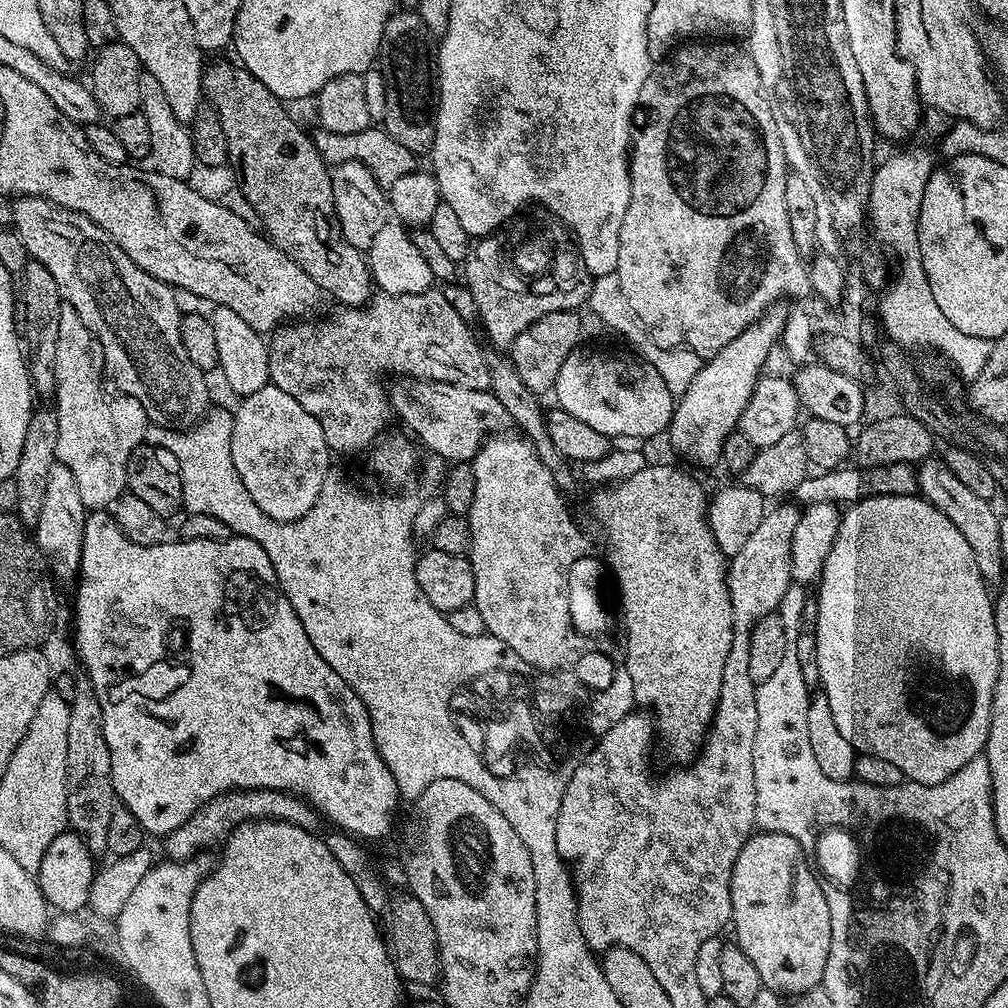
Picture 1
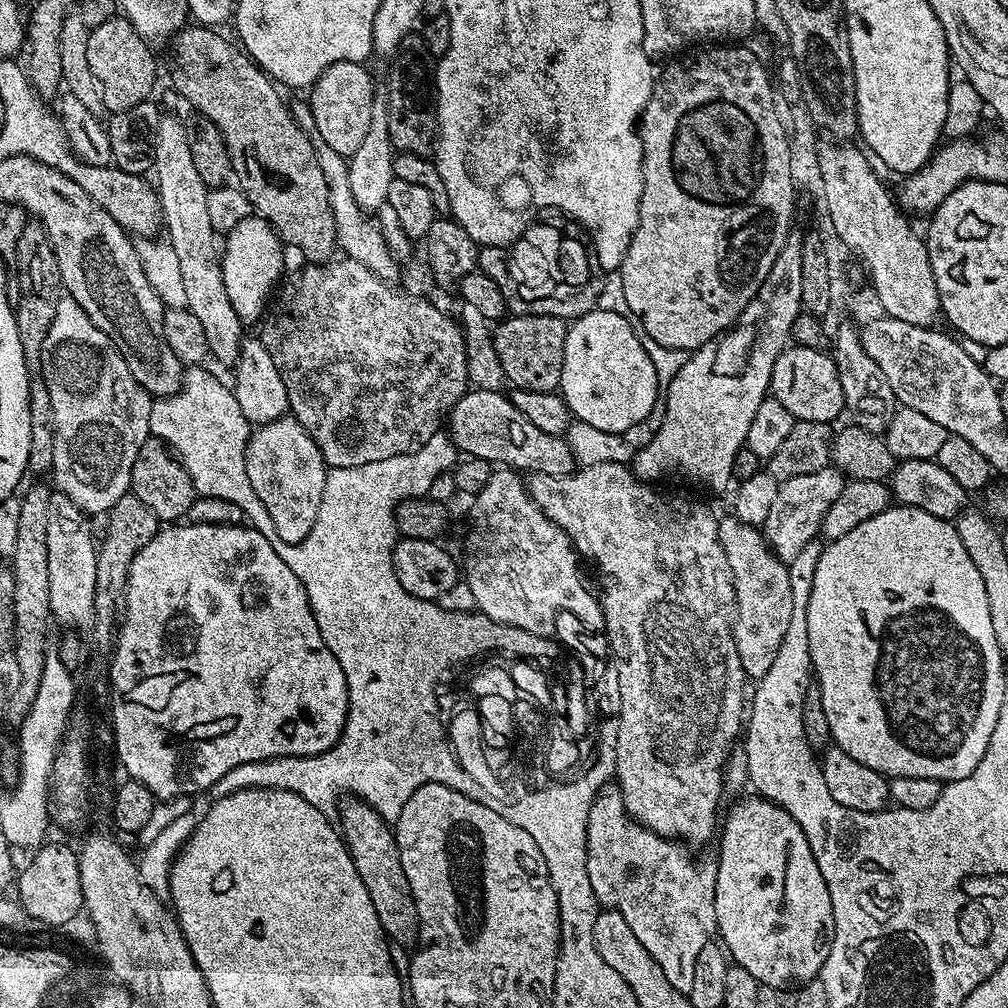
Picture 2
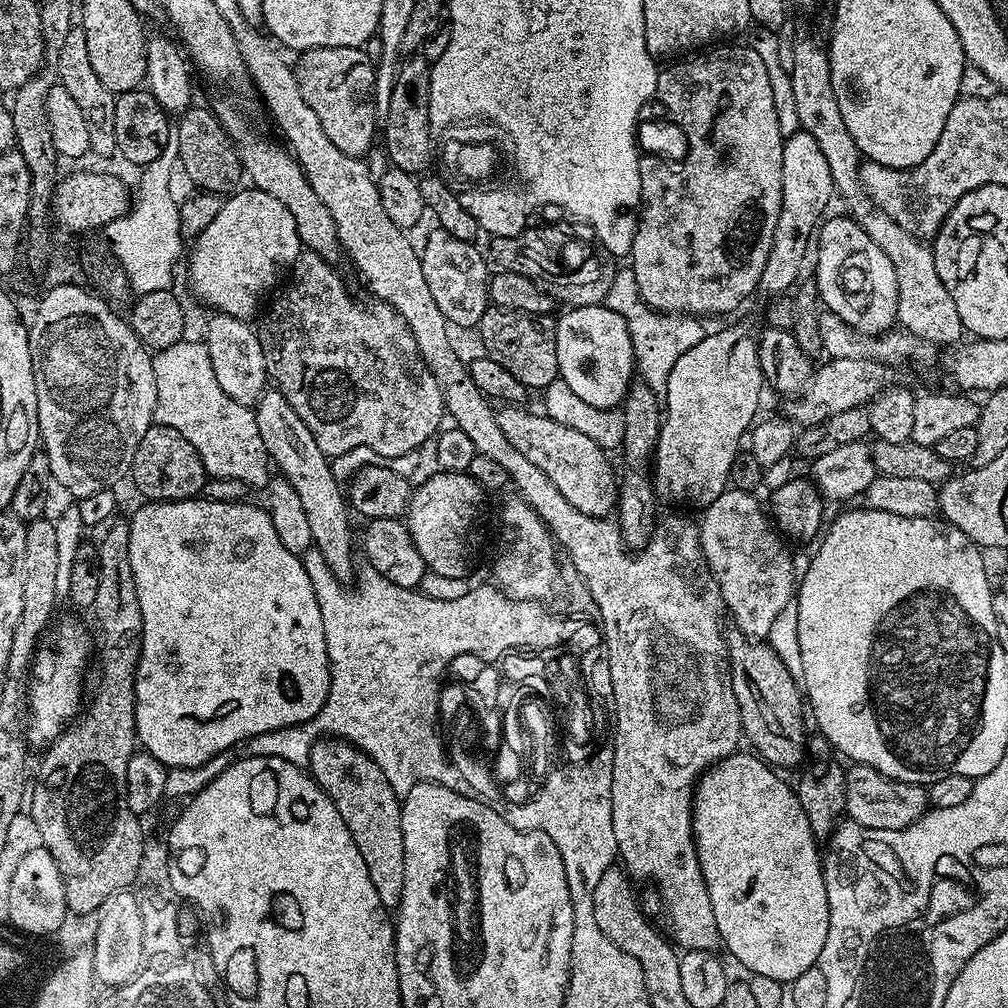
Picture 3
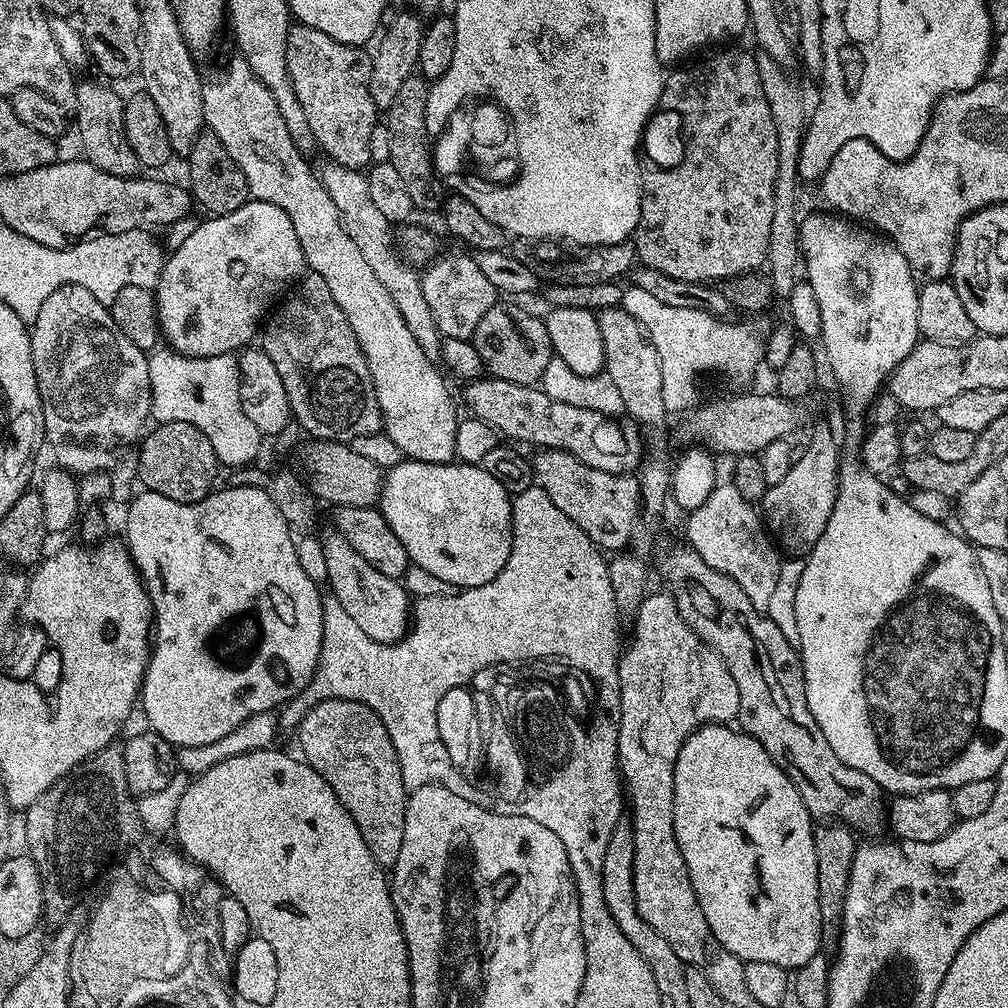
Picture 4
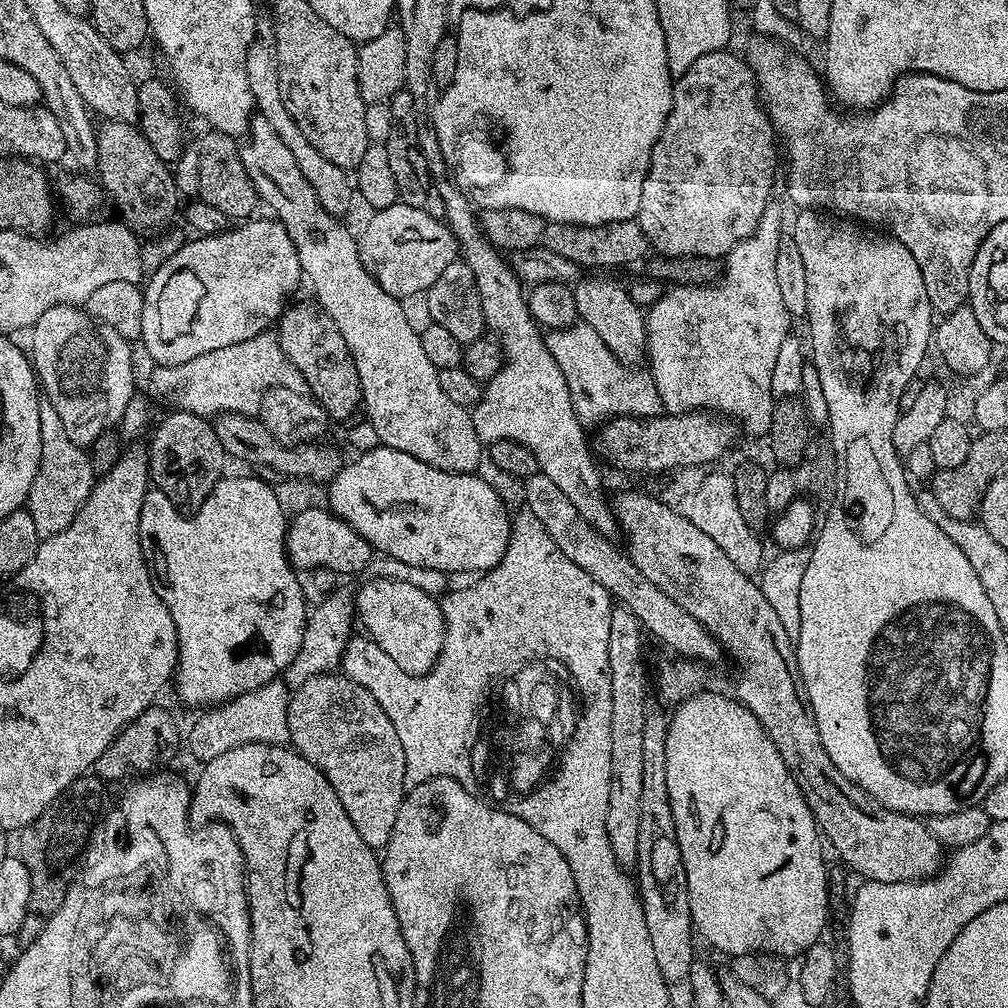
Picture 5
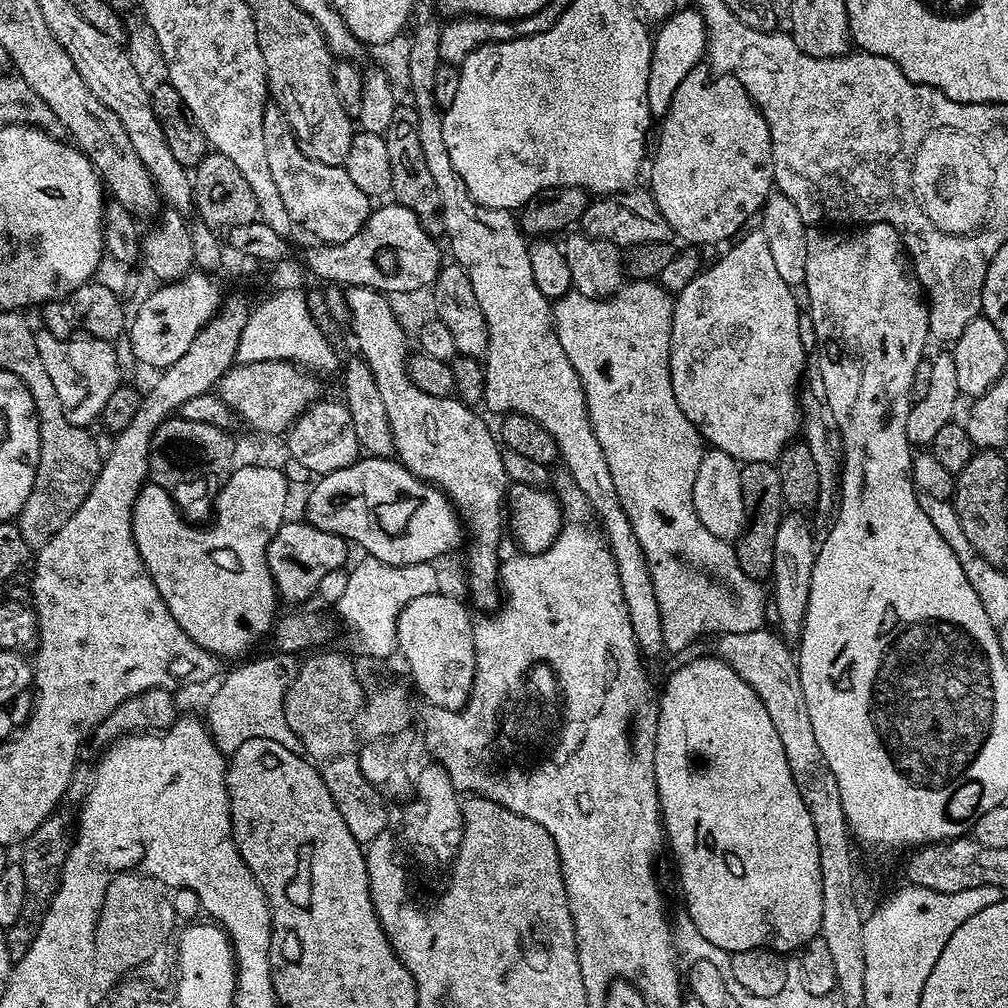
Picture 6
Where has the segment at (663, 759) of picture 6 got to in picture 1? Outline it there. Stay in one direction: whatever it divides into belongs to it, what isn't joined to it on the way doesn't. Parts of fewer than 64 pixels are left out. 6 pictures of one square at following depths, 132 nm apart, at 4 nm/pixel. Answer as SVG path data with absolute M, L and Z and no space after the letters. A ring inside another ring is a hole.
M757 831L749 836L732 867L730 898L732 899L730 924L733 929L736 927L734 943L744 951L746 958L750 958L750 962L754 962L754 966L758 970L758 978L763 987L769 988L772 992L778 992L785 998L795 998L812 987L818 987L822 984L824 971L826 970L826 958L830 954L830 906L826 906L826 894L822 894L822 886L818 886L816 873L812 871L812 865L808 863L806 854L797 840L790 838L790 834L782 834L781 832Z

